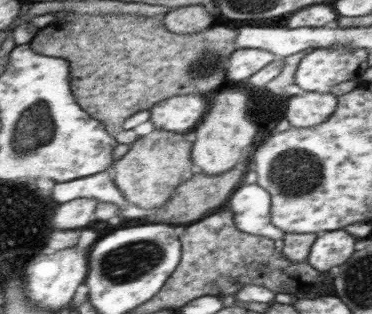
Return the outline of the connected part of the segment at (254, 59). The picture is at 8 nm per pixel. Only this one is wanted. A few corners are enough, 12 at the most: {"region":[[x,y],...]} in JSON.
{"region":[[238,48],[226,81],[244,81],[274,59],[268,51]]}

